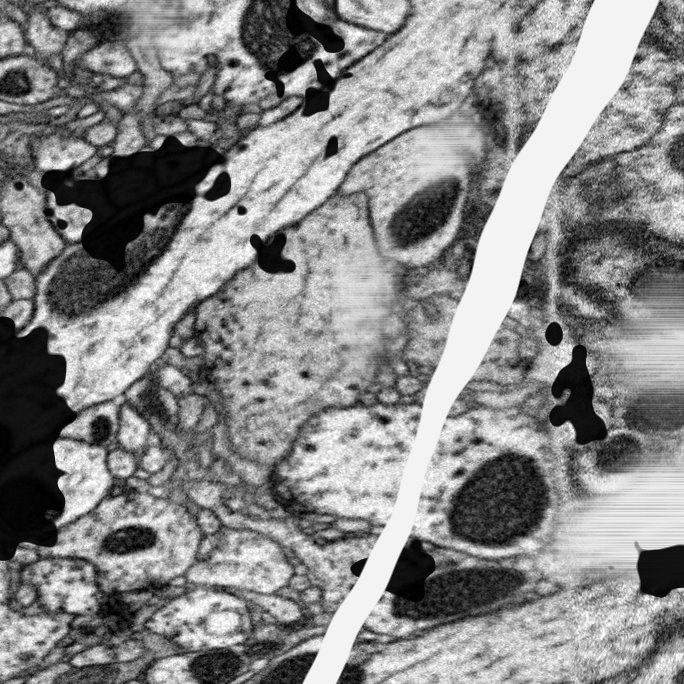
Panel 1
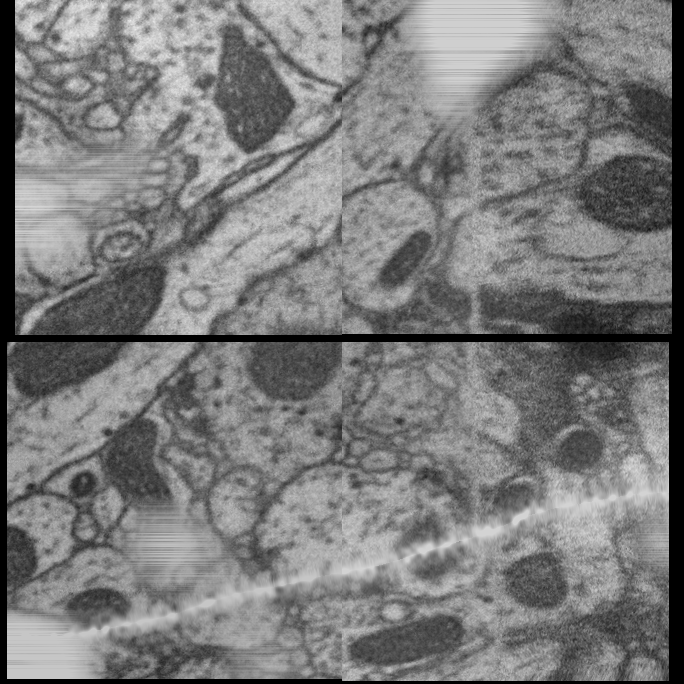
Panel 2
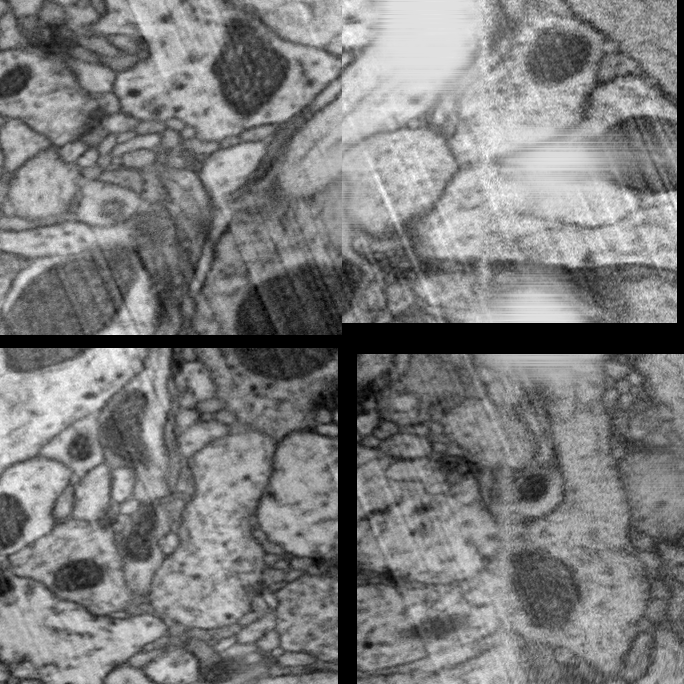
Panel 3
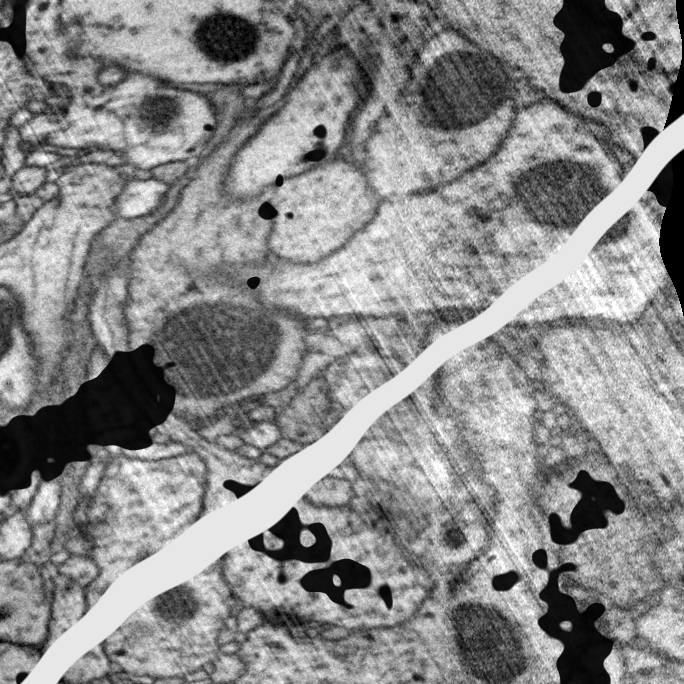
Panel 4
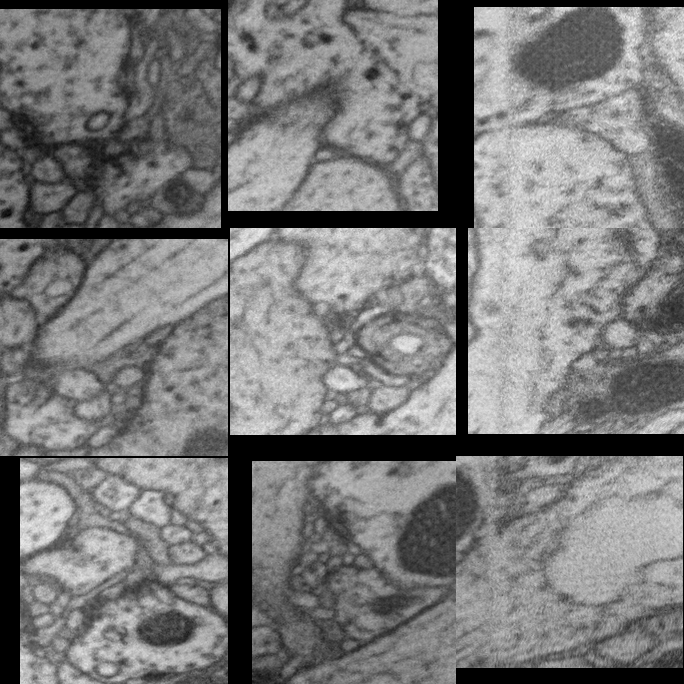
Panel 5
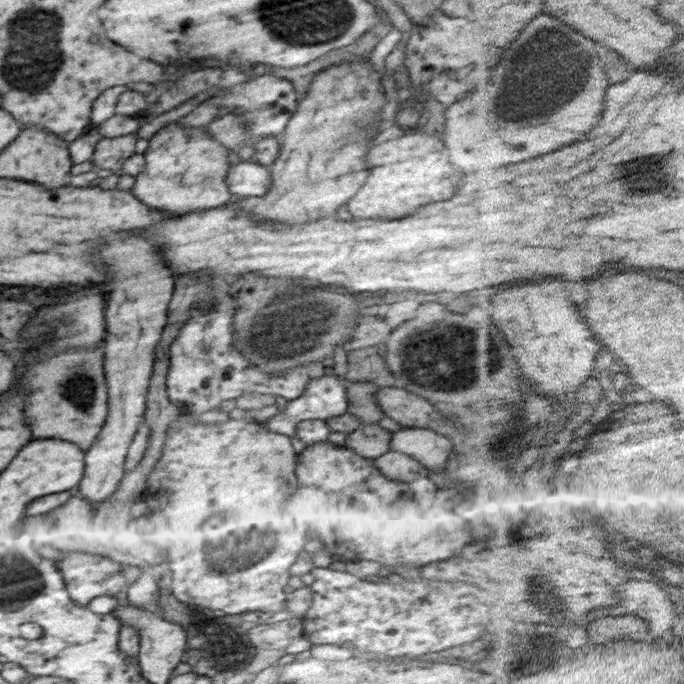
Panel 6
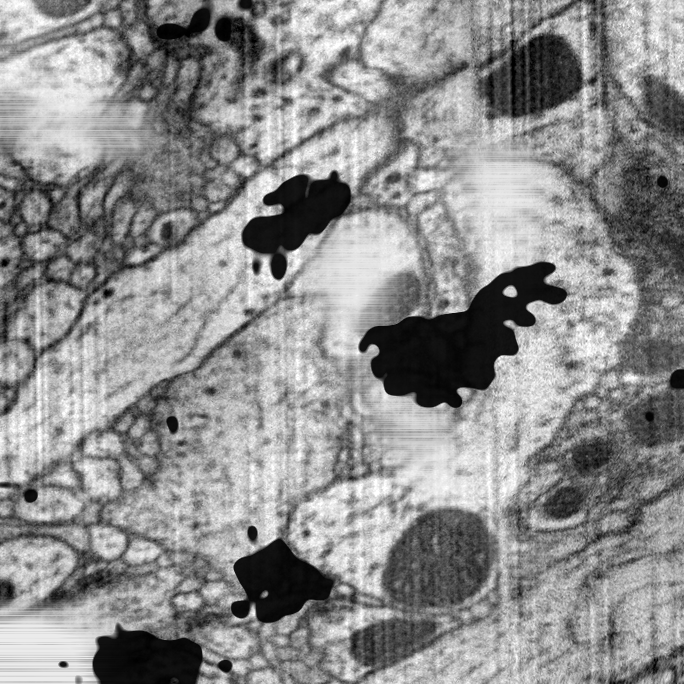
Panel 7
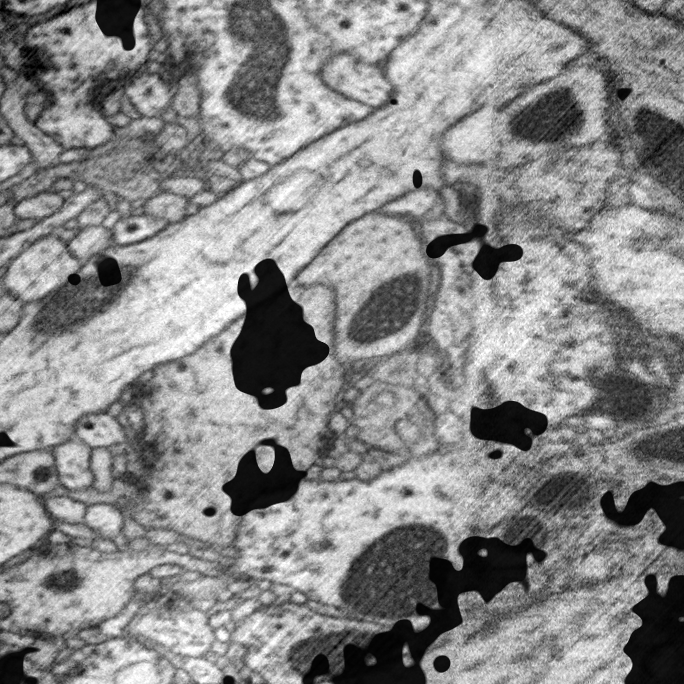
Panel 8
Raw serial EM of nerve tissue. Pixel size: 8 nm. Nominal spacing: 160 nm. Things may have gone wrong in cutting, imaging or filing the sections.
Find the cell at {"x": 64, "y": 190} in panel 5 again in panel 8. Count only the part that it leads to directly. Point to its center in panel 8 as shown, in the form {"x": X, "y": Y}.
{"x": 43, "y": 206}

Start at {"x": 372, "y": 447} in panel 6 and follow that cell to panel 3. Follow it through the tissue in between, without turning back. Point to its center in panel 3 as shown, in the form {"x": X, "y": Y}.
{"x": 405, "y": 445}

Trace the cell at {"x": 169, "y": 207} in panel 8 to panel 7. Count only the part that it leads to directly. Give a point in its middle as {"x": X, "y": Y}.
{"x": 168, "y": 230}

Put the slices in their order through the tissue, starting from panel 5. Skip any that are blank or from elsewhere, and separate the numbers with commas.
5, 7, 8, 1, 2, 3, 4, 6

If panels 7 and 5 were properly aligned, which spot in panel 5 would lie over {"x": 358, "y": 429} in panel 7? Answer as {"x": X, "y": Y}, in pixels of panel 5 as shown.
{"x": 355, "y": 368}

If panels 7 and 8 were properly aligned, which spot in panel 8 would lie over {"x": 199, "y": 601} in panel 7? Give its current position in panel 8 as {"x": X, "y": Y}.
{"x": 152, "y": 586}

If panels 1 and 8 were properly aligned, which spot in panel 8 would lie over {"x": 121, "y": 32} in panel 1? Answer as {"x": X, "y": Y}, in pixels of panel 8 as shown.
{"x": 99, "y": 82}

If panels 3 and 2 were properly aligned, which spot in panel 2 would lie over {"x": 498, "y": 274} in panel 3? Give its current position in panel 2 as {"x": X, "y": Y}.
{"x": 490, "y": 317}

